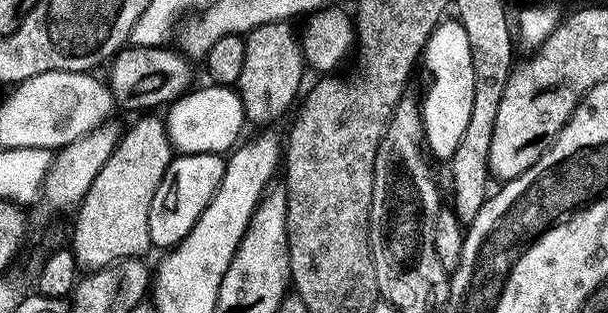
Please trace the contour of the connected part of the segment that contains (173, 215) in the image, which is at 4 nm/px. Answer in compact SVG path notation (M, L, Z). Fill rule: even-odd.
M210 153L177 154L173 158L162 177L162 185L158 185L158 193L154 193L154 201L150 201L150 237L153 248L176 247L188 236L190 229L194 229L194 221L202 217L202 209L210 205L222 181L224 164L225 160L220 155Z

